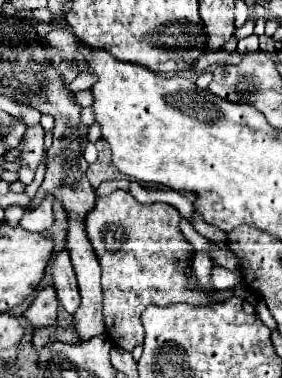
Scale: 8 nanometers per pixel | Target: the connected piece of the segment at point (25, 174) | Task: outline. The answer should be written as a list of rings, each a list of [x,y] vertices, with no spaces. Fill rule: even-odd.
[[[35,125],[35,127],[27,127],[25,131],[25,147],[21,151],[21,159],[25,161],[21,171],[19,171],[19,181],[23,183],[31,183],[35,169],[39,167],[39,163],[45,157],[45,147],[43,147],[43,127]]]

